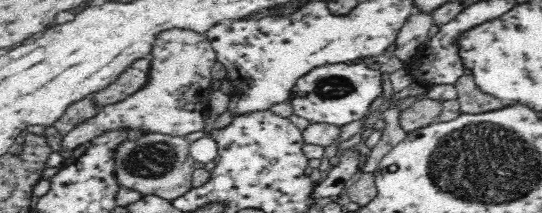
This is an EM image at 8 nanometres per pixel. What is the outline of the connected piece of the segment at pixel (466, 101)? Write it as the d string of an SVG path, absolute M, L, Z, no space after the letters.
M472 75L458 77L454 85L458 91L457 99L461 106L461 113L485 113L506 106L499 97L483 92Z

